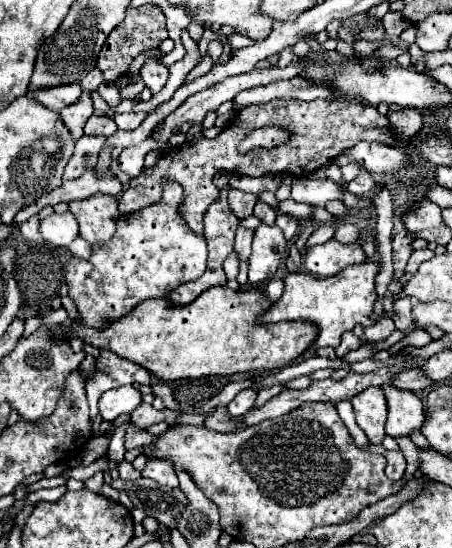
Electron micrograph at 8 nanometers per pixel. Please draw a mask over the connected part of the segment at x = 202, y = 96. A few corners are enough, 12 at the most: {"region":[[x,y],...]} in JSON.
{"region":[[302,59],[252,69],[190,95],[154,137],[168,143],[184,121],[202,123],[208,111],[240,91],[298,77]]}

